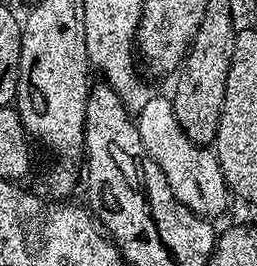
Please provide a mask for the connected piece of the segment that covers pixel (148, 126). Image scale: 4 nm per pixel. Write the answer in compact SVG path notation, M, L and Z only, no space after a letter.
M154 94L143 109L136 112L136 123L140 130L140 138L148 150L148 154L160 166L164 178L168 178L168 186L172 186L172 194L188 210L197 216L215 218L226 208L226 203L232 200L230 187L226 184L224 170L220 170L218 153L209 147L194 144L180 130L180 122L176 122L174 101L169 95Z

